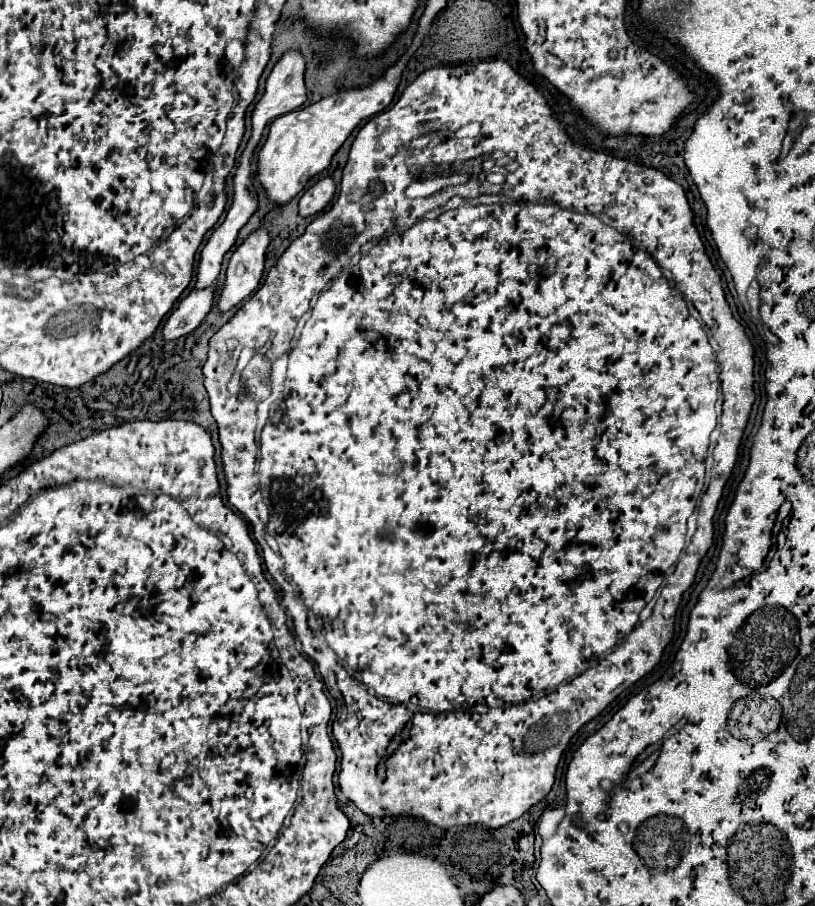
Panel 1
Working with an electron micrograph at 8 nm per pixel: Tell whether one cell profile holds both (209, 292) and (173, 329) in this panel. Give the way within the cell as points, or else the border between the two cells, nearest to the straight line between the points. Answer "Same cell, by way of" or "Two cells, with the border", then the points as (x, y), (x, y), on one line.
Same cell, by way of (171, 326)

